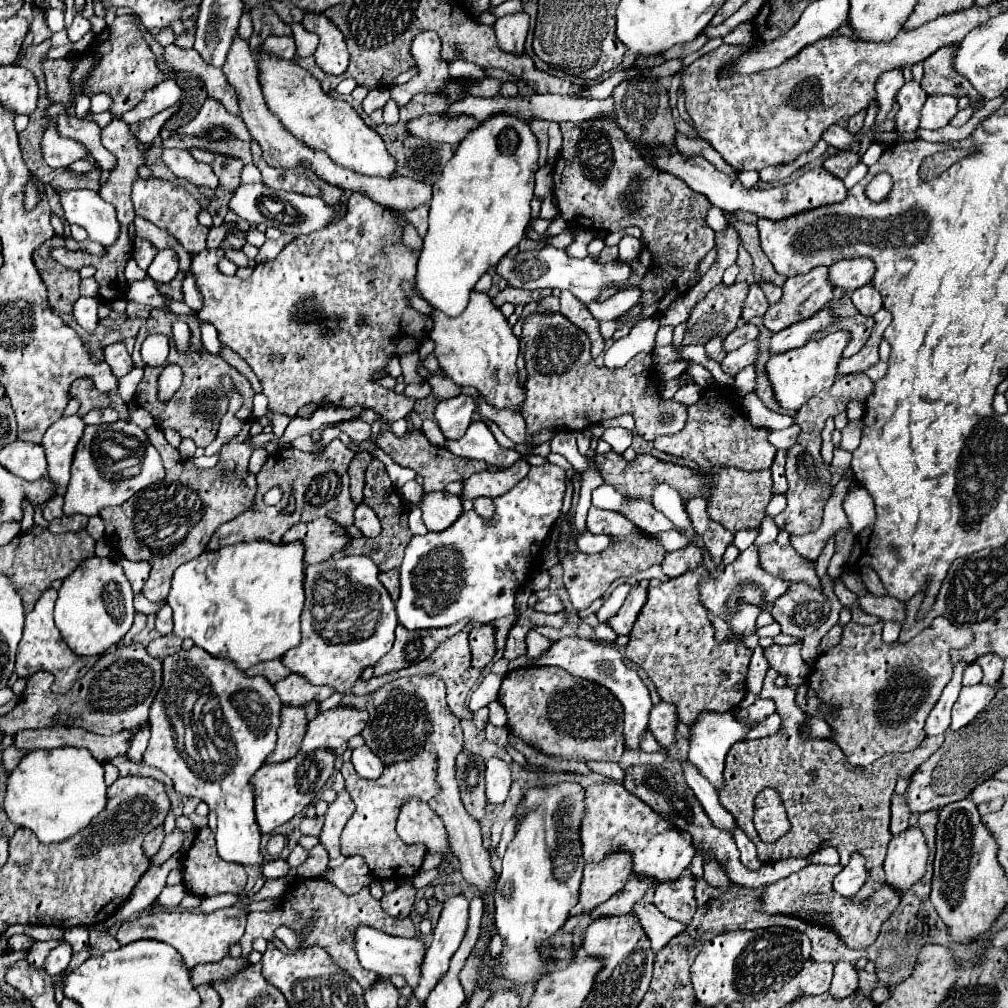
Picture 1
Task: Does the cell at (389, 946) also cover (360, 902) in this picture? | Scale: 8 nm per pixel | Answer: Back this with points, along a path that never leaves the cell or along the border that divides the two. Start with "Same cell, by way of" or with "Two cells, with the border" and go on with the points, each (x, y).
Two cells, with the border (354, 943), (354, 932), (359, 927), (362, 926), (372, 927), (377, 931), (382, 931), (383, 933), (388, 933), (389, 935), (394, 936), (415, 936)

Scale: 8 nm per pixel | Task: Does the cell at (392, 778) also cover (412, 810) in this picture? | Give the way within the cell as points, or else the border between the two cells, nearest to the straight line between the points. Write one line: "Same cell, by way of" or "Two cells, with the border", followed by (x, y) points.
Two cells, with the border (428, 803), (424, 803), (416, 797), (411, 797), (409, 800), (406, 800), (405, 804), (402, 804), (398, 812), (396, 826), (399, 835)

